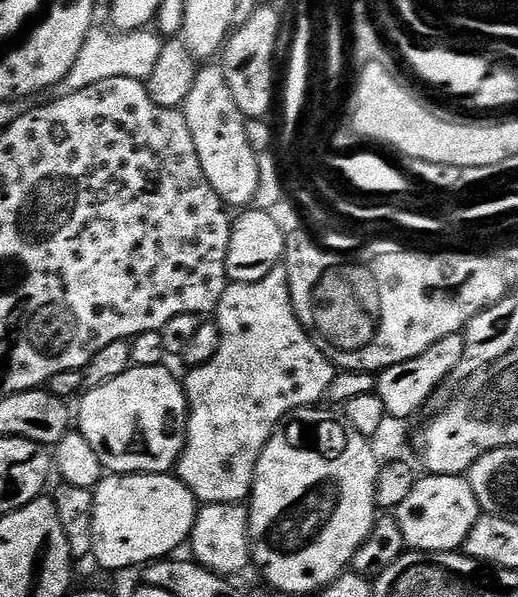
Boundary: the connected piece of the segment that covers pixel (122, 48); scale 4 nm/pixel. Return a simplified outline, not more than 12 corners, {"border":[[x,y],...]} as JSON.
{"border":[[152,30],[87,33],[62,96],[109,78],[145,81],[162,38]]}

